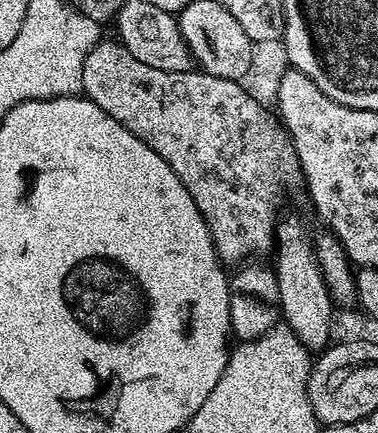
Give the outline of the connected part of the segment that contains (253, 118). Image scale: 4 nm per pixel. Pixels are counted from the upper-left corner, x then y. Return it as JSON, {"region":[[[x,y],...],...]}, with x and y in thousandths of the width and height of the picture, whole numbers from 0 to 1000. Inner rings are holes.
{"region":[[[267,92],[238,127],[228,127],[228,145],[217,155],[220,222],[270,247],[280,266],[323,284],[333,303],[376,321],[386,339],[450,376],[450,395],[481,413],[481,432],[503,441],[503,460],[513,460],[534,506],[545,506],[545,524],[585,605],[646,607],[667,596],[696,596],[688,594],[696,584],[717,587],[730,545],[730,471],[741,464],[741,427],[762,427],[780,409],[786,416],[796,406],[788,358],[762,300],[643,206],[648,199],[638,189],[537,164],[418,164],[407,155],[386,155],[386,145],[365,145],[365,136],[354,136],[315,92],[294,92]]]}

